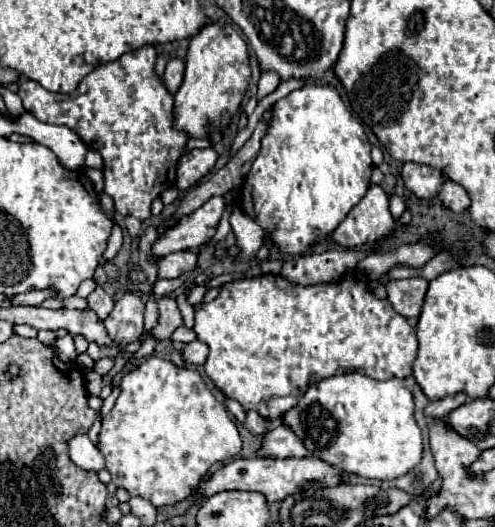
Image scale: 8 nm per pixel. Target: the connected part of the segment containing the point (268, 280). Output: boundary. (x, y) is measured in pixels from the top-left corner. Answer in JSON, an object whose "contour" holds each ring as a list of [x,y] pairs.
{"contour":[[[350,273],[350,275],[342,277],[340,281],[326,283],[326,285],[310,285],[310,287],[292,285],[282,275],[260,275],[260,277],[252,277],[252,279],[240,279],[240,281],[224,283],[220,287],[216,299],[212,299],[210,303],[204,303],[196,311],[194,331],[196,331],[198,339],[204,341],[210,347],[210,355],[206,359],[206,365],[204,365],[206,375],[216,383],[216,387],[224,395],[240,401],[246,411],[256,409],[264,419],[280,419],[284,411],[288,411],[288,409],[292,409],[296,405],[296,401],[300,399],[304,389],[312,381],[320,381],[322,377],[332,377],[332,375],[340,375],[340,373],[348,373],[348,371],[360,371],[360,373],[364,373],[364,375],[368,375],[372,379],[392,379],[392,377],[406,379],[408,375],[412,375],[412,363],[414,363],[416,351],[418,351],[418,341],[416,341],[414,327],[410,331],[410,323],[406,321],[406,317],[396,313],[388,299],[378,299],[368,291],[368,277],[362,275],[362,273]]]}

